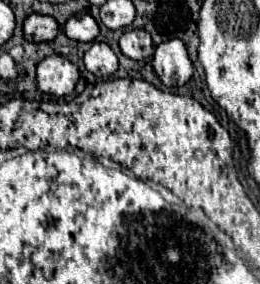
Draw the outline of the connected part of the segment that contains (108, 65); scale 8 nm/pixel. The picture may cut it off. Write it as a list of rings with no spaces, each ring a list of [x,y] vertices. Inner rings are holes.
[[[93,42],[85,52],[85,68],[95,76],[111,76],[117,72],[117,56],[105,42]]]

